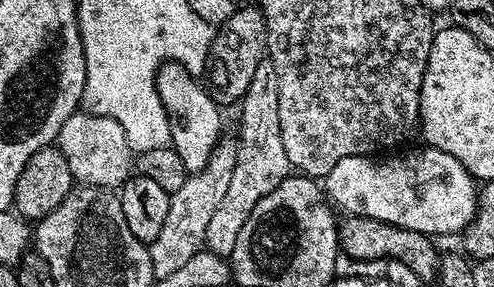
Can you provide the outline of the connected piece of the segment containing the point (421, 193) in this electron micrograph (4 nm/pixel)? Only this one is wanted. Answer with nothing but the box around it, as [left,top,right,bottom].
[322,146,478,236]

